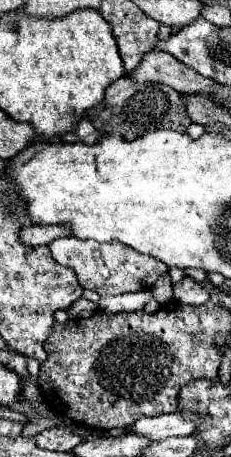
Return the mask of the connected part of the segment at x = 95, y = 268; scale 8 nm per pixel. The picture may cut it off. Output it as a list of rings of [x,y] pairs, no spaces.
[[[66,236],[50,242],[48,248],[52,252],[52,258],[56,258],[62,266],[68,266],[76,272],[82,288],[94,290],[100,296],[118,296],[126,292],[148,290],[160,276],[168,272],[168,266],[164,262],[150,256],[140,256],[140,252],[120,242],[100,244],[96,240],[80,240],[80,238]]]

